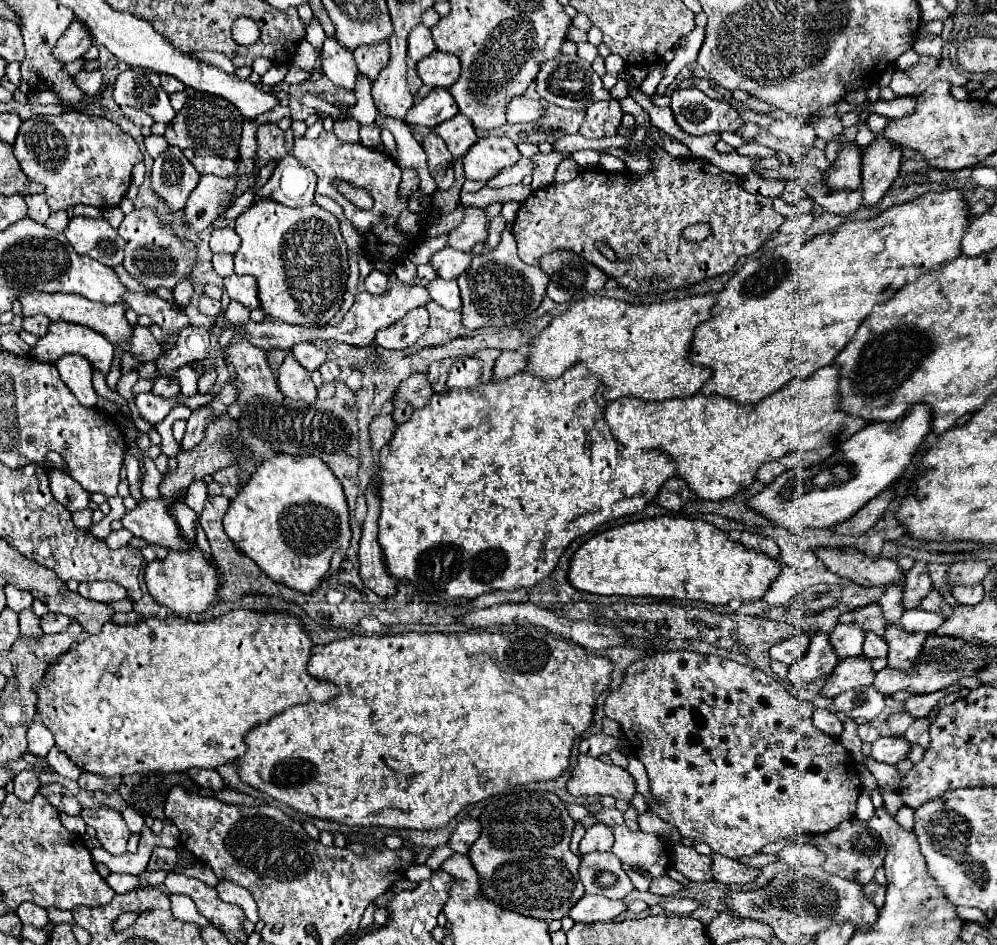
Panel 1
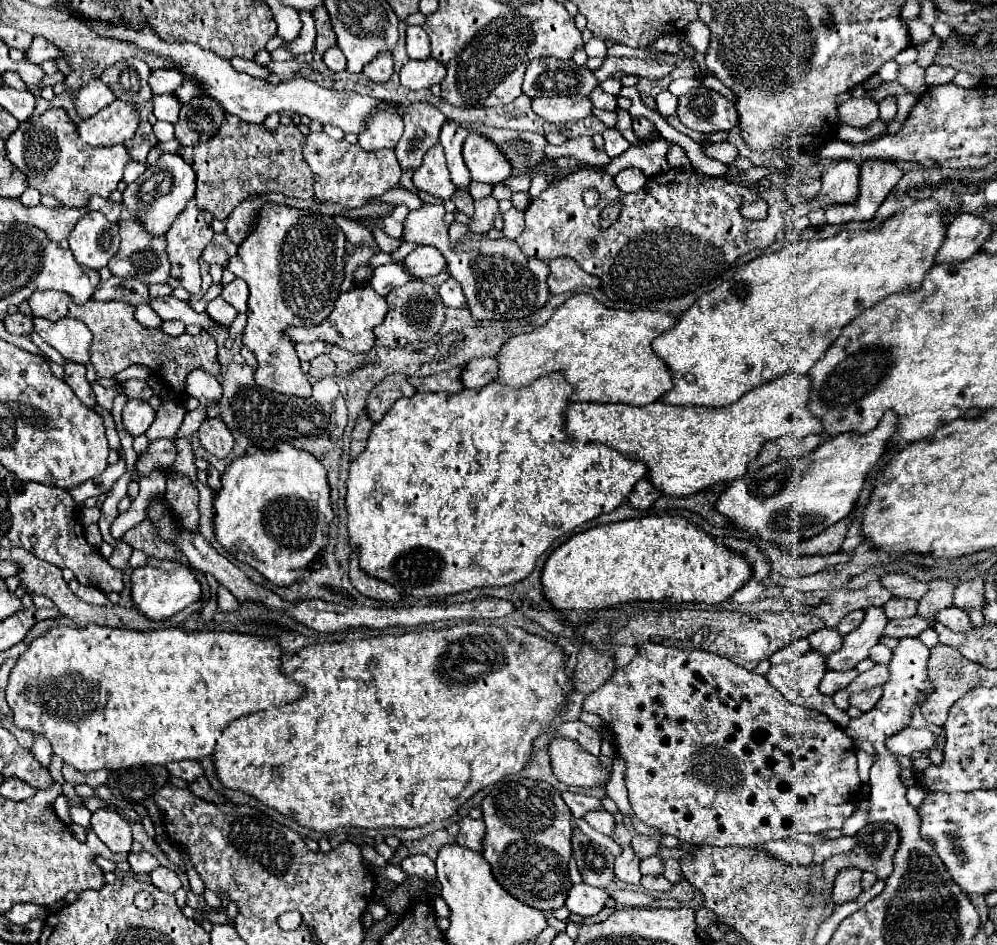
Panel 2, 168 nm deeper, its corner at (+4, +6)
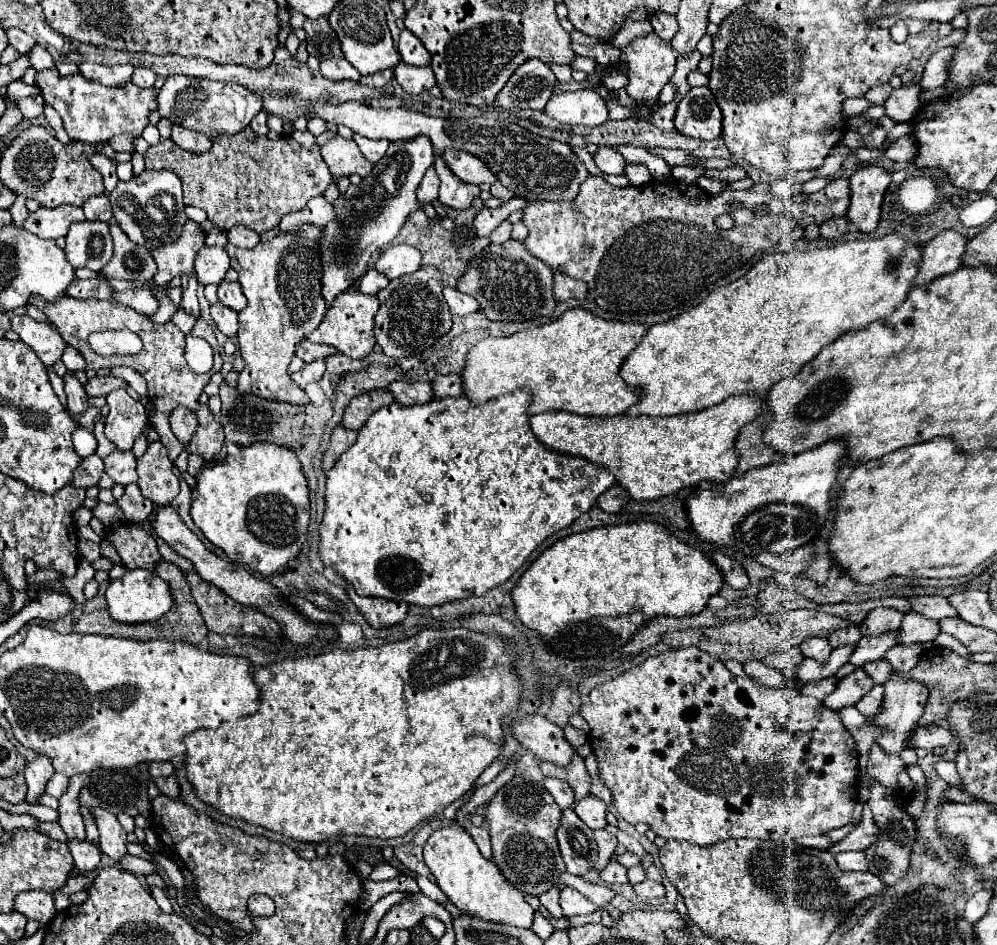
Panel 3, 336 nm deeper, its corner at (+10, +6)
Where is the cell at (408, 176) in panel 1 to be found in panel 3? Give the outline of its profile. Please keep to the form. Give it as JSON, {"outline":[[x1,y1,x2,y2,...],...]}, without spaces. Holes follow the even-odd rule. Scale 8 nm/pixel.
{"outline":[[233,227,227,231,229,243,237,247,255,247,259,243,259,235,255,231,249,231,249,227]]}

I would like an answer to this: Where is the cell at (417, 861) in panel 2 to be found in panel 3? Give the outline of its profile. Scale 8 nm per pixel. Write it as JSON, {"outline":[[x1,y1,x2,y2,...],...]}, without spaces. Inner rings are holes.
{"outline":[[415,877,415,881,417,881,421,893,425,893,429,899,433,899,433,901,437,901,437,903,441,903,441,905,447,903,445,893,441,893,441,889,439,889,433,881,429,881,427,877]]}

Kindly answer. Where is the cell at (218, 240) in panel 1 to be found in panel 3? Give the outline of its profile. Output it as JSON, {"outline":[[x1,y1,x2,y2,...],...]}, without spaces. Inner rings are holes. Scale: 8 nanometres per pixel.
{"outline":[[203,247,195,259,195,273,201,285,219,285,229,271,229,257,223,247]]}

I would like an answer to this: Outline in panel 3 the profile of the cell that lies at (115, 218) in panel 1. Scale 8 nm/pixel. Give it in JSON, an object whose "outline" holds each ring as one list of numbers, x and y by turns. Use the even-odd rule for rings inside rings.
{"outline":[[95,195,95,197,89,197,83,205,83,211,85,211,85,217,89,221,103,221,103,223,109,223,111,221,111,205,109,205,109,199,107,195]]}

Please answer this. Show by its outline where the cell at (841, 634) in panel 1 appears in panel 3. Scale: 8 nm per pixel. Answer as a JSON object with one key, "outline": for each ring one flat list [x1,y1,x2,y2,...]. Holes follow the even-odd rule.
{"outline":[[805,639,805,643,801,645,801,653,809,659,825,663,831,655,831,647,827,639]]}

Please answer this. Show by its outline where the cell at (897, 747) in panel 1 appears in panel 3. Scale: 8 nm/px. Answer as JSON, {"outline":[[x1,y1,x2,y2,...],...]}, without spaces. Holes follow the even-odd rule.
{"outline":[[931,725,931,727,917,727,917,733,913,735,909,747,911,749,917,749,917,747,923,747,923,749,935,749,935,747,947,747,951,745,955,739,955,735,945,729,945,727,937,727,937,725]]}

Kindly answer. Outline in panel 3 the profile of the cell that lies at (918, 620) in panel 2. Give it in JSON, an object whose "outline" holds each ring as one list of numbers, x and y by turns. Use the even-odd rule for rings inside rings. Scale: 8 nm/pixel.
{"outline":[[893,631,893,635,883,635,881,639,877,639,877,637,873,637,873,639,863,637,857,643,855,651,851,653,849,663,853,663,855,667,863,667,865,663,879,661,879,659,883,659,885,651,891,649,895,643,897,643,897,631]]}

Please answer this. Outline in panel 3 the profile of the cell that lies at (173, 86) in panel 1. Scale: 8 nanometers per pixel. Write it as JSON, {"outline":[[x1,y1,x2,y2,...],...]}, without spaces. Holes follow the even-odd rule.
{"outline":[[137,67,131,75,131,81,137,85,137,87,153,87,157,75,145,67]]}

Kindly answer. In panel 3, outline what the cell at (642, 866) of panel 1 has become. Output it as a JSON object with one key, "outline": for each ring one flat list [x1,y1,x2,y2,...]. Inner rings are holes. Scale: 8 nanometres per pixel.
{"outline":[[611,861,601,873,599,873,601,881,609,887,619,887,627,883,627,869,623,865,619,865,617,861]]}

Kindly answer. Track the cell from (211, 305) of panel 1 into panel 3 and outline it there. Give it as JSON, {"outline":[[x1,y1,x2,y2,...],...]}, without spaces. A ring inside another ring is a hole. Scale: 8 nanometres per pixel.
{"outline":[[221,303,211,305,211,317,213,317,213,321,221,333,225,333,227,337,237,335,237,313,233,309,229,309]]}

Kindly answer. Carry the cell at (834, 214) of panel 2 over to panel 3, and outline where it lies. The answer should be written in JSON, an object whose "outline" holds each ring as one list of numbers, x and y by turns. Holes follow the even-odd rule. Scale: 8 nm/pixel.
{"outline":[[847,217,827,219,827,221,821,225,821,237,823,237,823,239,829,239,829,241,835,241,835,239,843,237,847,231,849,231,849,219,847,219]]}

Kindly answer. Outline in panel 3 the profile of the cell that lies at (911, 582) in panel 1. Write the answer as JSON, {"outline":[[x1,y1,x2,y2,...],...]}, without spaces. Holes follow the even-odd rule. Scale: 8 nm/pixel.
{"outline":[[877,609,877,611,871,611,869,613,869,619,865,623,859,625,859,631,861,635,885,635,885,633,891,633,891,631,897,631,901,627,901,621,903,621,903,613,901,611,893,611,893,609]]}

